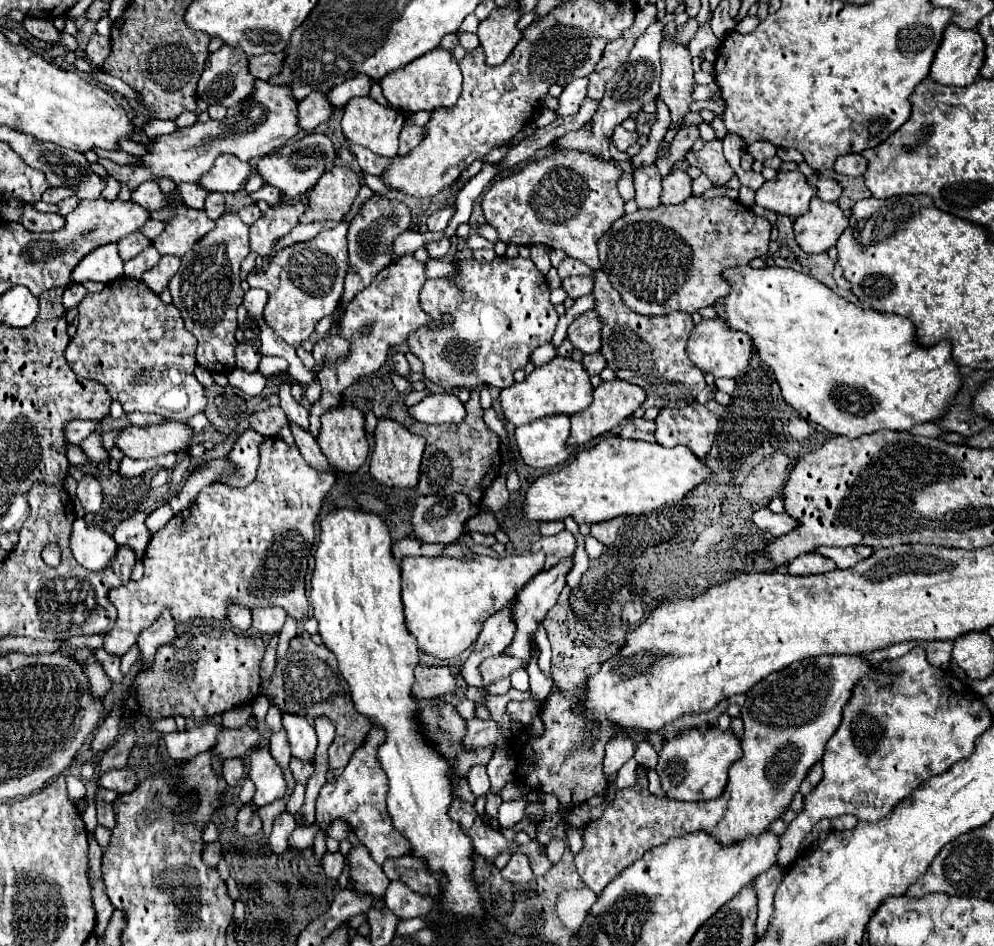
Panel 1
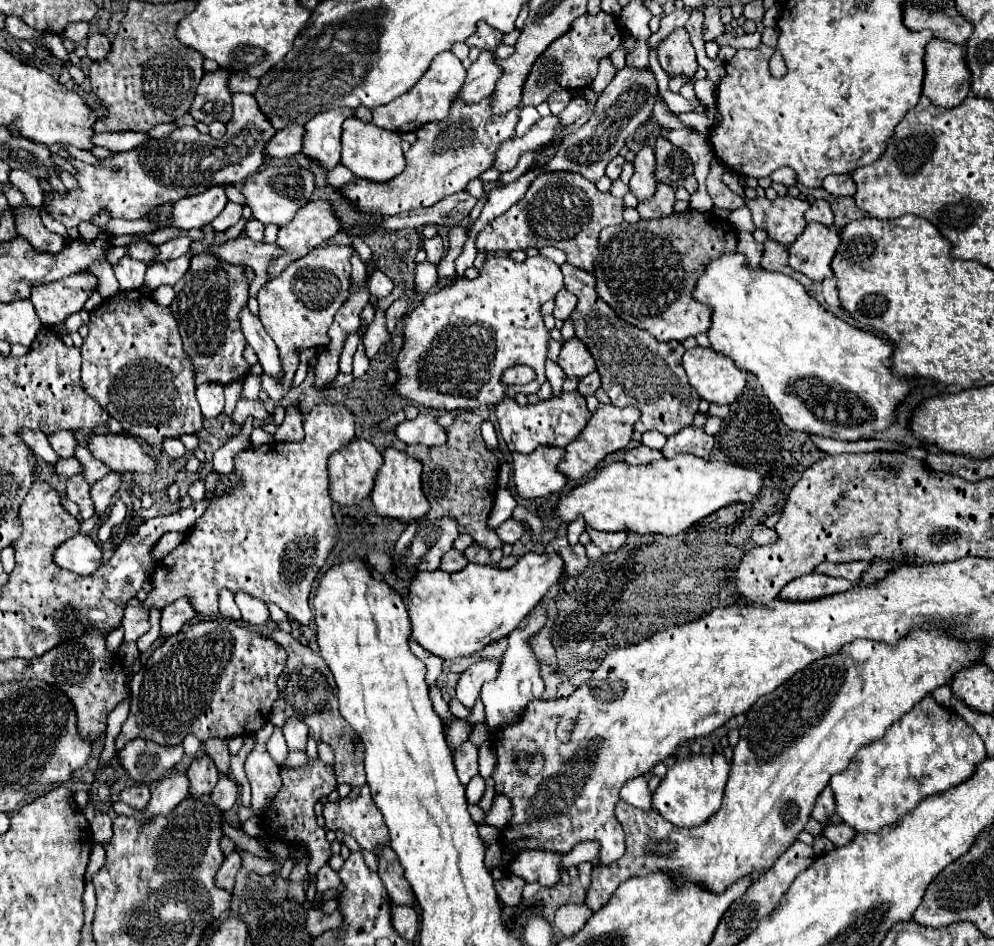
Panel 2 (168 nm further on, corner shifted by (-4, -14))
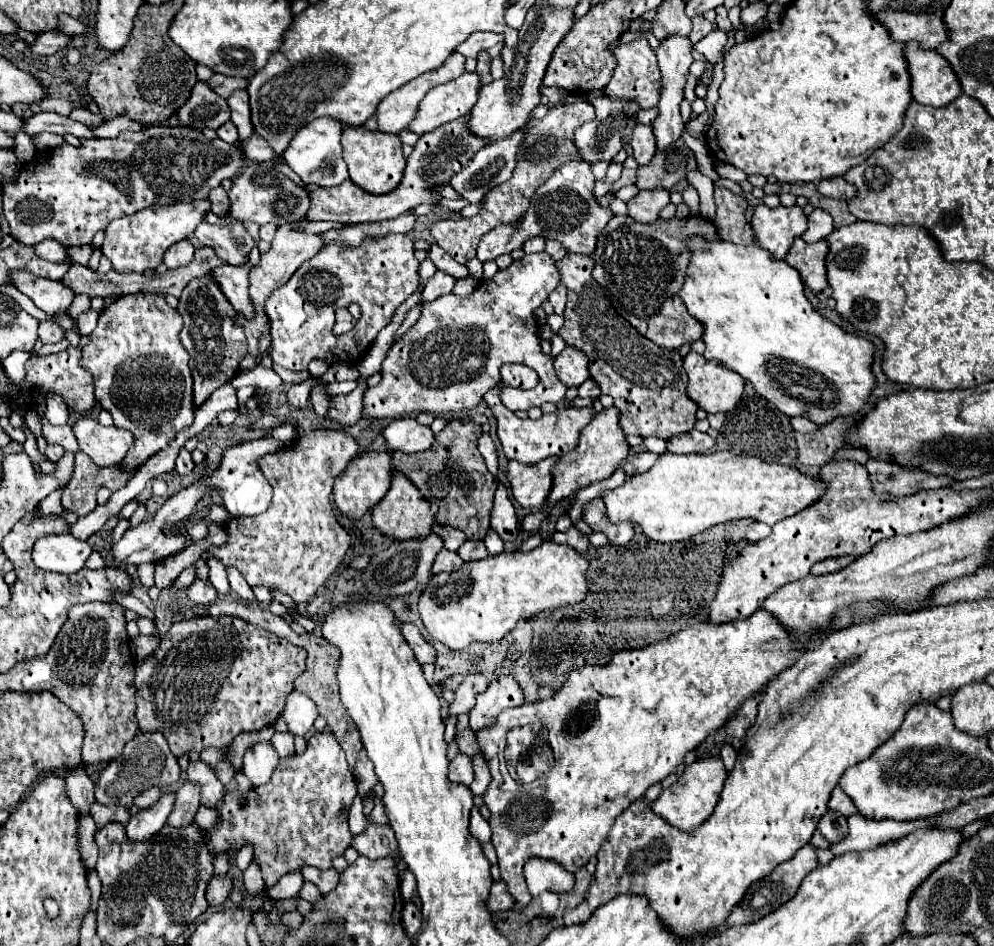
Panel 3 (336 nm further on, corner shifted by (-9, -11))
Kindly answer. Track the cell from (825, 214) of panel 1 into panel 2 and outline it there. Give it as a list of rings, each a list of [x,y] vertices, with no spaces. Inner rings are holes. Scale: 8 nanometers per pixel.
[[[808,224],[804,232],[788,246],[790,260],[788,264],[808,276],[814,282],[822,282],[832,276],[830,262],[840,244],[840,236],[836,230],[830,230],[822,224]]]

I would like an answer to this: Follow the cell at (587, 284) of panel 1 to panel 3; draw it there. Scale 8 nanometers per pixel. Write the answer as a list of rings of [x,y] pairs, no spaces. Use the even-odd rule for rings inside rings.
[[[559,285],[559,287],[553,291],[553,295],[549,295],[549,301],[551,301],[551,305],[555,307],[555,313],[557,313],[557,315],[563,315],[565,303],[567,303],[567,287],[565,287],[565,285]]]

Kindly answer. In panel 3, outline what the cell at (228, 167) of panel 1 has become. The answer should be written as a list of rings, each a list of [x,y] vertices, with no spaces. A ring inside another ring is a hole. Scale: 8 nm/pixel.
[[[191,201],[191,203],[173,203],[167,207],[149,207],[145,211],[139,211],[137,215],[121,217],[109,223],[105,229],[105,241],[103,241],[103,255],[111,259],[113,269],[117,273],[143,273],[145,269],[153,269],[163,263],[165,251],[187,237],[193,235],[195,227],[205,219],[205,215],[211,211],[211,201]]]

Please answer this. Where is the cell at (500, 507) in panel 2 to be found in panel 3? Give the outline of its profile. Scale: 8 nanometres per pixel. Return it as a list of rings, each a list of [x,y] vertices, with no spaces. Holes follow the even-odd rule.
[[[489,529],[487,531],[487,535],[485,535],[485,545],[487,545],[487,551],[491,553],[491,555],[499,555],[499,553],[503,553],[505,551],[505,543],[503,543],[503,539],[493,531],[493,529]]]

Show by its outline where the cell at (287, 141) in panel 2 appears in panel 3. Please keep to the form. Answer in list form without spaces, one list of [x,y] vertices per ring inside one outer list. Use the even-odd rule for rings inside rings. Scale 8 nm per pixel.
[[[251,135],[249,139],[245,139],[243,149],[245,149],[245,159],[249,159],[249,161],[263,163],[263,161],[277,161],[279,159],[279,155],[271,149],[269,141],[263,139],[261,135]]]

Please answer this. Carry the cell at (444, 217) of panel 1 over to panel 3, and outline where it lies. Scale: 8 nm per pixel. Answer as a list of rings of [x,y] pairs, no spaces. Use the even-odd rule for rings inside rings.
[[[437,243],[431,245],[431,249],[429,249],[429,259],[435,263],[437,269],[441,269],[441,271],[457,277],[457,279],[463,279],[463,277],[469,275],[467,267],[465,267],[465,265],[459,265],[445,249],[441,249]]]

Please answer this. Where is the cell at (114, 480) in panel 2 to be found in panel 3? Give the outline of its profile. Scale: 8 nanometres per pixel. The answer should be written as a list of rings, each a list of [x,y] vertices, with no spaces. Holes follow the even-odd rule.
[[[149,293],[121,295],[101,311],[99,323],[89,335],[91,341],[83,347],[81,365],[89,369],[95,379],[95,395],[99,405],[113,415],[117,427],[127,429],[135,435],[133,447],[127,451],[123,463],[119,465],[119,469],[125,473],[139,469],[147,459],[165,449],[175,439],[175,435],[183,429],[189,429],[195,419],[193,377],[187,365],[189,353],[185,351],[179,339],[181,325],[181,315],[173,307],[169,307],[165,297]]]

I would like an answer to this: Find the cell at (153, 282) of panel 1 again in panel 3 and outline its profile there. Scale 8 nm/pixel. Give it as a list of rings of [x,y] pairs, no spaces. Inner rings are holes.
[[[185,239],[167,249],[163,263],[167,265],[167,269],[179,269],[189,265],[193,261],[193,255],[195,255],[195,247]]]

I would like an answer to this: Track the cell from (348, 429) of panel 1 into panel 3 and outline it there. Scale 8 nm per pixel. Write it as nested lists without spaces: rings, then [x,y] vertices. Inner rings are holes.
[[[383,451],[359,453],[353,461],[349,461],[347,469],[335,479],[335,485],[333,485],[335,505],[343,515],[357,519],[383,499],[383,495],[389,489],[389,483],[391,483],[391,455]]]

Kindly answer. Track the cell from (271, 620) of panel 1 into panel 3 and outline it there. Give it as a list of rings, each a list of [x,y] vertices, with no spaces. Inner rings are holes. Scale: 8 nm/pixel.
[[[227,567],[227,575],[229,575],[229,583],[231,583],[233,593],[237,593],[245,603],[255,603],[257,601],[253,589],[245,583],[245,579],[239,575],[239,571],[235,567]]]

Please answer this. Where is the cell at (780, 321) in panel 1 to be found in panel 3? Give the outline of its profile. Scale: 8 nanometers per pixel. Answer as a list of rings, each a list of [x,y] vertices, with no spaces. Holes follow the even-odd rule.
[[[693,237],[689,239],[689,247],[693,247],[693,255],[691,255],[691,263],[687,267],[687,279],[685,279],[685,285],[681,287],[679,295],[683,299],[683,303],[687,305],[689,313],[699,319],[703,325],[705,325],[705,333],[703,333],[703,341],[707,345],[705,349],[705,359],[709,361],[719,361],[721,365],[737,371],[743,379],[751,381],[755,391],[765,397],[769,403],[773,403],[779,411],[783,411],[787,417],[807,417],[809,421],[817,423],[817,425],[827,425],[831,423],[833,419],[837,417],[849,417],[849,415],[857,415],[863,405],[867,403],[871,391],[875,389],[877,381],[875,381],[875,375],[871,371],[871,363],[873,363],[873,355],[875,355],[875,345],[861,337],[861,335],[855,335],[855,333],[847,333],[843,327],[835,325],[833,321],[825,319],[813,305],[811,301],[805,297],[805,291],[803,291],[803,281],[801,281],[801,275],[791,267],[787,265],[785,261],[779,261],[775,259],[769,251],[765,251],[763,247],[759,245],[733,245],[729,241],[717,241],[717,243],[705,243],[705,239],[701,237]]]

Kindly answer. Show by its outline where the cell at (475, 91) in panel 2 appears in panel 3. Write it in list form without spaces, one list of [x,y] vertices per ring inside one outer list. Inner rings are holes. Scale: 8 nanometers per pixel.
[[[477,71],[463,73],[461,77],[431,89],[421,101],[421,111],[417,111],[417,119],[413,119],[407,129],[423,135],[443,123],[471,113],[473,105],[479,99],[479,89],[481,77]]]

